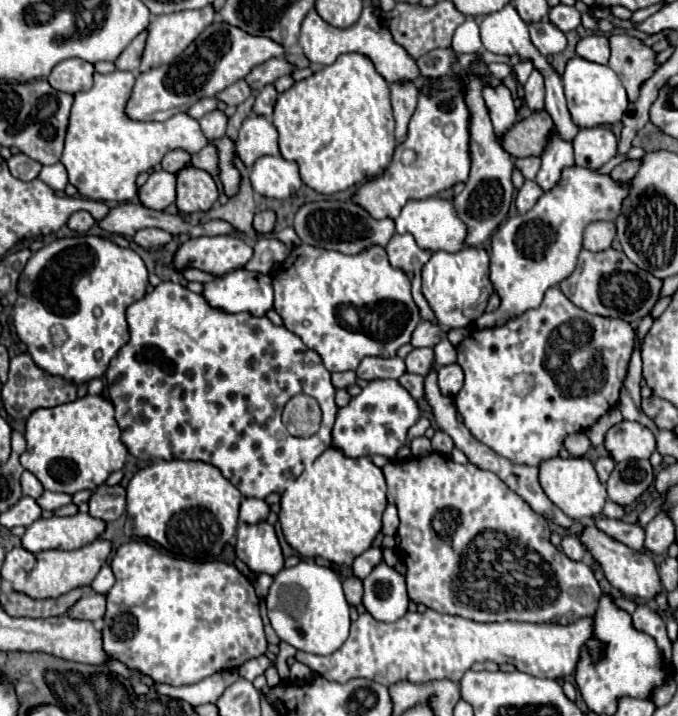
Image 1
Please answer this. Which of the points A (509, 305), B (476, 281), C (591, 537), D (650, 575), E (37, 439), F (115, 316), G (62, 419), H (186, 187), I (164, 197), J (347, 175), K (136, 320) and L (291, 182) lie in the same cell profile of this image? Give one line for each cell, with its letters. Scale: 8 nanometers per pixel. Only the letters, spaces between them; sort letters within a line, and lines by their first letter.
A
B
C D
E G
F
H
I
J
K
L

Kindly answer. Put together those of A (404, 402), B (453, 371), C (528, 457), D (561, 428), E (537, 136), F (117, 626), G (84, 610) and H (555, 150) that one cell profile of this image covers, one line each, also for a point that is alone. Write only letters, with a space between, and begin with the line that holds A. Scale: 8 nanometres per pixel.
A
B
C D
E
F
G
H

